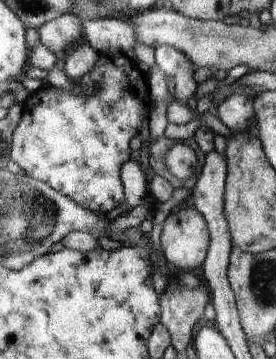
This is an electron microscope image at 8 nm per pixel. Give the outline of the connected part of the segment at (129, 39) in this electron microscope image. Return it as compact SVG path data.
M123 17L87 20L81 25L84 41L99 54L108 50L128 51L138 42L132 26Z

